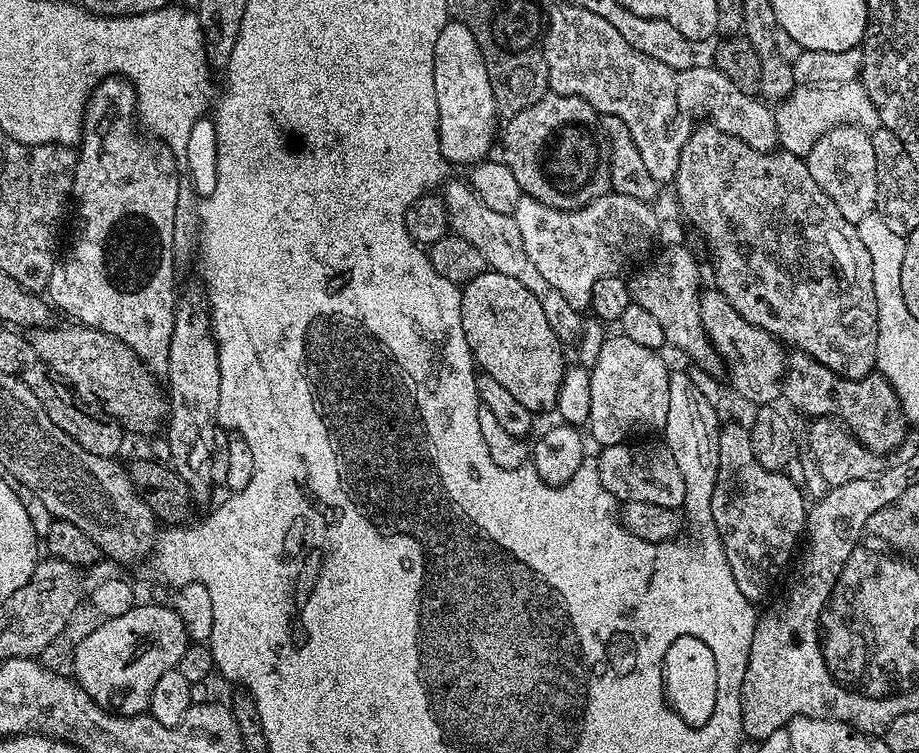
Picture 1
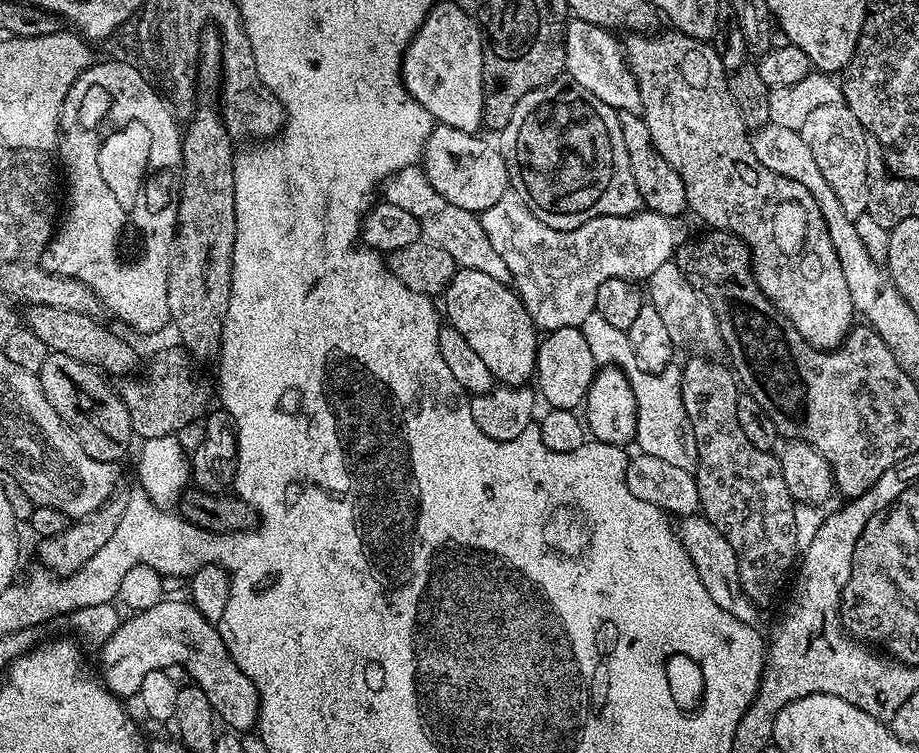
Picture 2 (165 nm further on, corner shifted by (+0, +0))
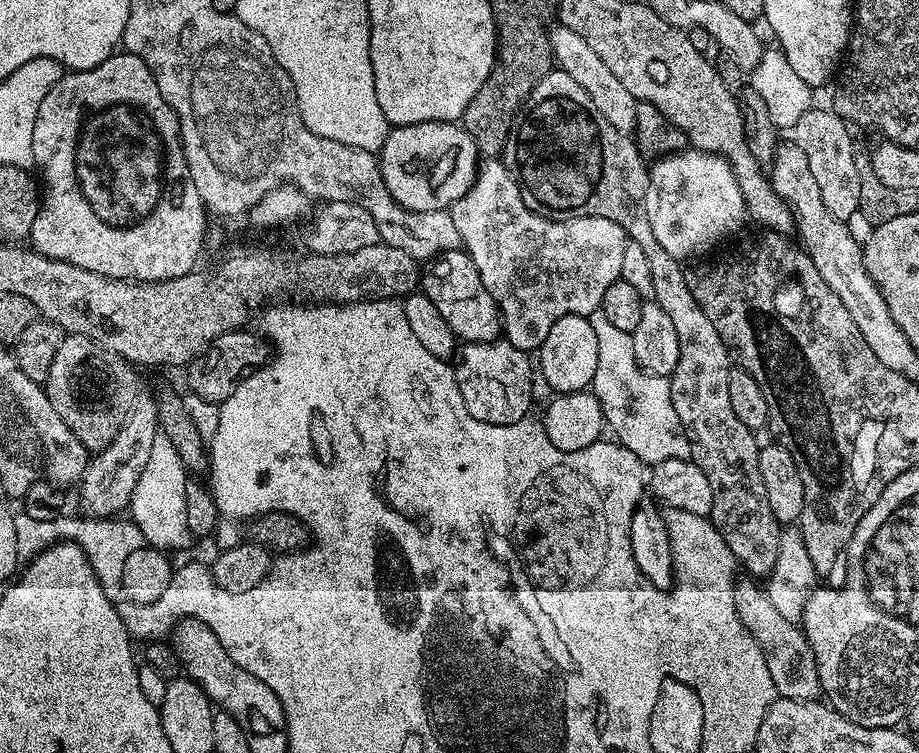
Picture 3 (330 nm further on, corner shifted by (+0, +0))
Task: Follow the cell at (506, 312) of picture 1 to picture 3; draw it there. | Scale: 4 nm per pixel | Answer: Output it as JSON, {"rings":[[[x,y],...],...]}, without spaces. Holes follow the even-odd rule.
{"rings":[[[441,252],[435,257],[423,269],[422,291],[426,298],[430,298],[430,302],[434,302],[438,314],[446,318],[450,330],[461,341],[469,344],[488,344],[501,335],[500,308],[494,302],[494,298],[490,298],[490,290],[482,286],[482,278],[467,252]]]}

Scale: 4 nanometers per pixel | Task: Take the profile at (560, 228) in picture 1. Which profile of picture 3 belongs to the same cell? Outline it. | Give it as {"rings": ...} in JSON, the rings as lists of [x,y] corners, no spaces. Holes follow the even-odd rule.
{"rings":[[[485,159],[470,190],[452,204],[450,211],[463,251],[474,262],[482,278],[482,286],[490,290],[490,298],[494,298],[500,308],[503,339],[518,350],[529,354],[539,350],[542,342],[546,342],[546,334],[550,334],[550,326],[554,326],[558,318],[591,317],[600,307],[602,294],[606,294],[615,280],[620,279],[622,254],[626,254],[626,246],[630,242],[622,226],[618,226],[618,222],[610,222],[610,218],[587,216],[549,220],[540,216],[522,202],[520,188],[503,159]]]}

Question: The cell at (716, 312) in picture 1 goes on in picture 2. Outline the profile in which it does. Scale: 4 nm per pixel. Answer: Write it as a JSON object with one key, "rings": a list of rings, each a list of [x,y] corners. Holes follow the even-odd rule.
{"rings":[[[674,262],[658,266],[654,274],[646,281],[646,300],[658,310],[666,331],[670,333],[670,342],[674,346],[685,344],[688,348],[697,348],[700,354],[719,353],[724,346],[724,340],[718,330],[718,318],[710,306],[710,302],[682,274],[682,270]]]}

